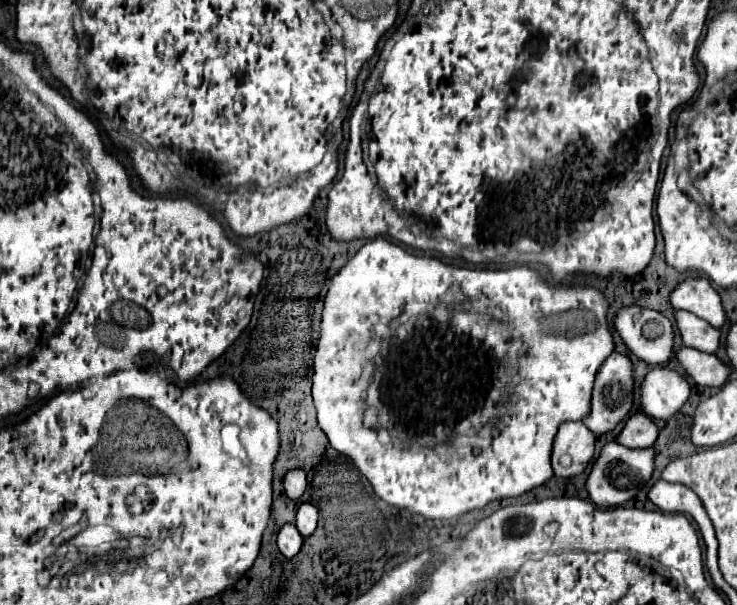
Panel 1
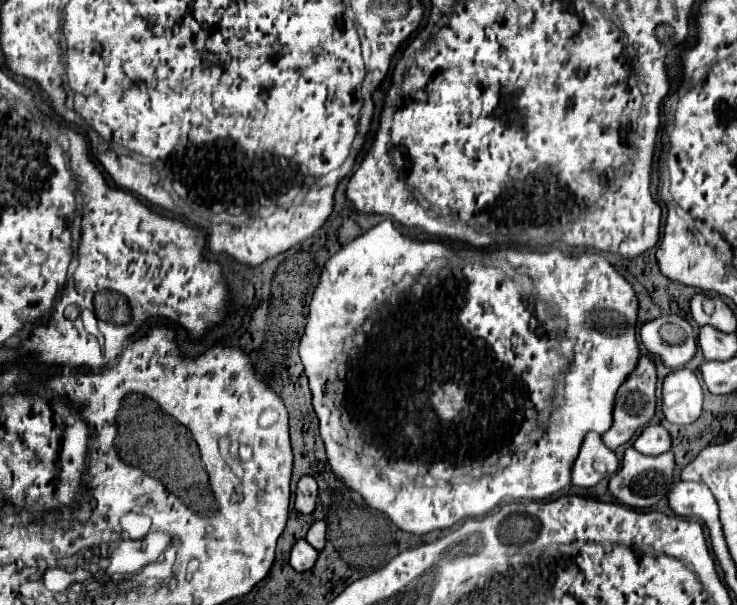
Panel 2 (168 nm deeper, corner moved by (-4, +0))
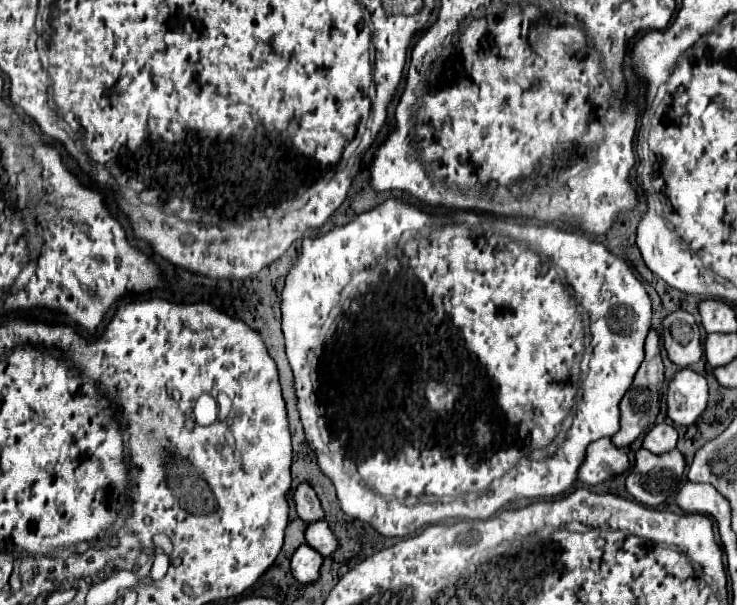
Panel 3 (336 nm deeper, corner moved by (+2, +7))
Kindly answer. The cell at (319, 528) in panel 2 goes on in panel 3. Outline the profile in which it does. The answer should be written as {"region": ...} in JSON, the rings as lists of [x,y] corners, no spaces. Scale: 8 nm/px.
{"region":[[[324,520],[314,522],[314,524],[308,524],[306,544],[308,544],[310,548],[314,548],[318,554],[322,554],[324,558],[338,550],[338,538],[336,538],[334,532],[328,528],[328,522],[324,522]]]}

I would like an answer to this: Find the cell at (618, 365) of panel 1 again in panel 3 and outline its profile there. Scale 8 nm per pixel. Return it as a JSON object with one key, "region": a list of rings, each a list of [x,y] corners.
{"region":[[[650,330],[648,338],[646,338],[646,358],[640,366],[640,370],[636,372],[634,384],[630,386],[630,390],[624,394],[622,402],[620,402],[620,412],[622,412],[622,428],[618,434],[612,436],[612,442],[618,448],[626,448],[630,446],[640,434],[648,432],[654,422],[656,416],[660,412],[660,396],[662,396],[662,386],[664,386],[664,362],[662,362],[662,354],[660,354],[660,336],[656,330]]]}

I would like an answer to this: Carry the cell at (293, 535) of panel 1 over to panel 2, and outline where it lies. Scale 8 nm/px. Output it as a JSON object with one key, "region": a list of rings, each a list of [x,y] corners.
{"region":[[[298,539],[290,551],[290,565],[296,571],[308,571],[312,569],[312,563],[316,561],[316,557],[318,557],[318,551],[308,541]]]}

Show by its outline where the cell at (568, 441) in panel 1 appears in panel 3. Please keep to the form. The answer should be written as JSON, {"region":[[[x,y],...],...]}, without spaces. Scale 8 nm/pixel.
{"region":[[[602,438],[590,444],[584,462],[586,464],[580,466],[578,480],[586,486],[600,484],[610,476],[618,476],[630,470],[630,460],[626,452],[622,448],[616,448],[610,438]]]}

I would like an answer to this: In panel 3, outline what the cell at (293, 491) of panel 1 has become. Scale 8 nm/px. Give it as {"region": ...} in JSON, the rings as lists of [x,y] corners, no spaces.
{"region":[[[308,482],[298,486],[298,490],[294,492],[294,502],[296,502],[296,508],[298,508],[298,516],[306,524],[324,520],[324,510],[320,506],[320,500],[318,500],[316,492],[312,490],[312,486]]]}

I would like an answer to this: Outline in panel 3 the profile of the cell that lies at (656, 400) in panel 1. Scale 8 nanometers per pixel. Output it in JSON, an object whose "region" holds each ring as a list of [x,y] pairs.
{"region":[[[684,368],[668,384],[668,418],[674,424],[690,426],[708,404],[708,382],[702,374]]]}

